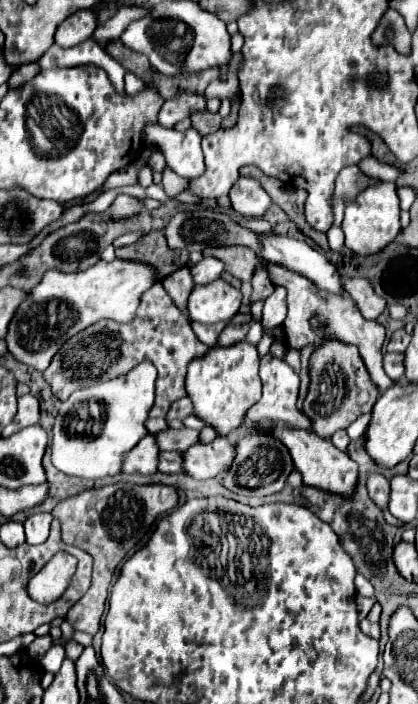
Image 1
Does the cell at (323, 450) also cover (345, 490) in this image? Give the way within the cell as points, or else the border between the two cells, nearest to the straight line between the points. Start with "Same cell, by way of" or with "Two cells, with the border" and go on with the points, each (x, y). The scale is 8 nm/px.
Same cell, by way of (342, 488)

